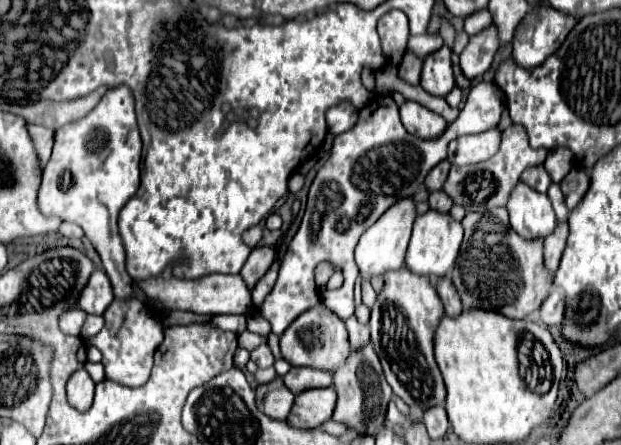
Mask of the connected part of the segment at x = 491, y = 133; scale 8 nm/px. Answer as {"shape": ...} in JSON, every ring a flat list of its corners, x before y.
{"shape":[[492,127,482,133,462,135,448,145,448,159,452,165,472,165,490,159,500,147,502,131]]}

